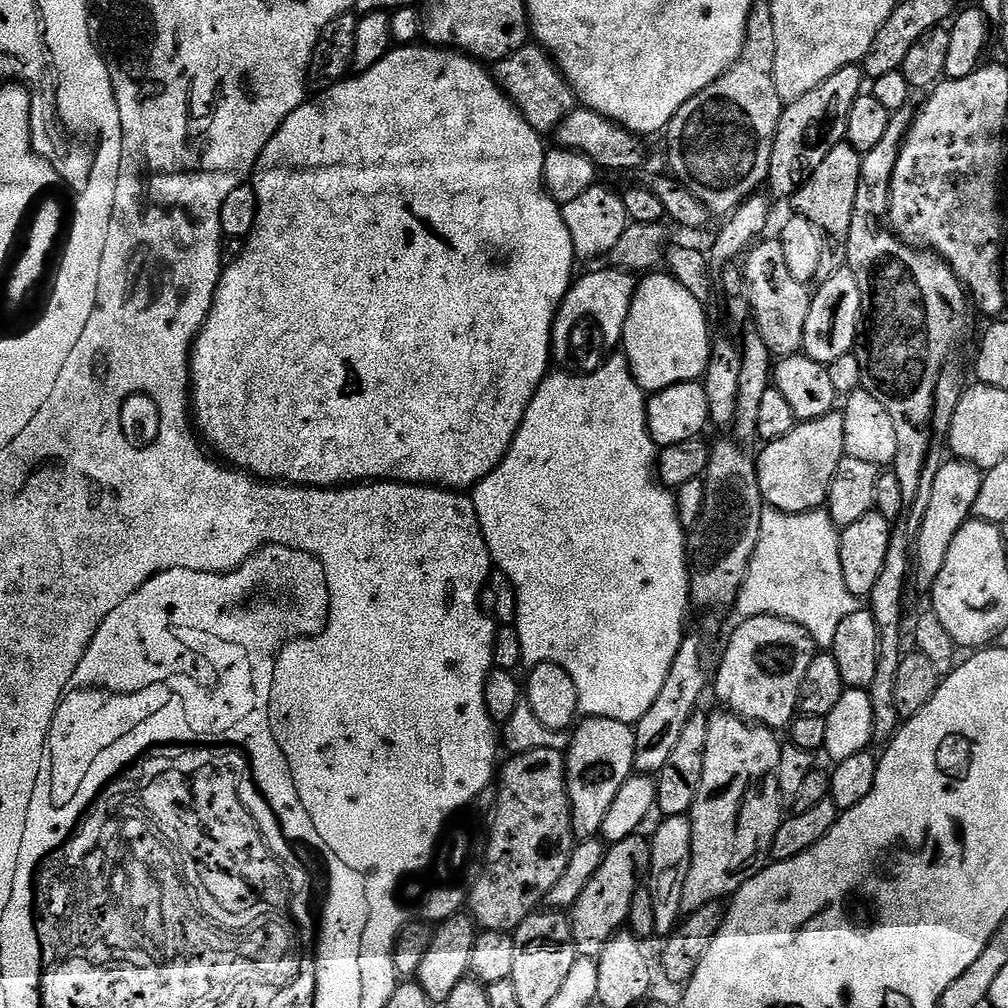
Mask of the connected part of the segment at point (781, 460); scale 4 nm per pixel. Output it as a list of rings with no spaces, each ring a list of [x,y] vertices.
[[[833,410],[820,419],[801,421],[790,434],[764,448],[757,455],[756,473],[765,503],[784,513],[817,511],[827,503],[838,463],[846,455],[844,415]]]

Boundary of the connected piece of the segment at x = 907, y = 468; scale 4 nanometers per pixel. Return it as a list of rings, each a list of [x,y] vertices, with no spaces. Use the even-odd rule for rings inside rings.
[[[911,107],[899,108],[888,117],[886,134],[874,146],[874,150],[863,153],[860,162],[860,181],[858,198],[854,198],[854,214],[850,222],[850,234],[846,241],[846,264],[851,268],[854,278],[858,278],[858,290],[862,298],[862,342],[854,351],[862,366],[860,387],[864,388],[894,418],[894,430],[898,433],[898,454],[890,466],[898,478],[905,505],[911,506],[918,494],[918,481],[922,478],[922,466],[932,445],[932,411],[934,410],[934,390],[938,378],[944,373],[952,351],[964,336],[968,324],[970,300],[960,279],[952,273],[952,268],[931,250],[921,250],[907,240],[901,240],[885,224],[888,214],[888,195],[894,166],[898,162],[900,148],[908,137],[914,112]]]

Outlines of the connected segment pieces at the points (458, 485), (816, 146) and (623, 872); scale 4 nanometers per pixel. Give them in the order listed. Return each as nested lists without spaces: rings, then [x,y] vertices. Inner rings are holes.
[[[396,46],[396,47],[393,47],[393,48],[392,48],[392,49],[391,49],[391,50],[389,50],[389,52],[387,52],[387,53],[386,53],[386,54],[385,54],[385,55],[384,55],[384,56],[383,56],[383,57],[382,57],[382,58],[381,58],[381,59],[380,59],[380,60],[379,60],[379,61],[378,61],[378,62],[377,62],[377,64],[375,64],[375,65],[374,65],[374,66],[370,66],[370,67],[369,67],[369,68],[368,68],[368,69],[367,69],[367,70],[366,70],[366,71],[364,71],[364,72],[362,72],[362,73],[359,73],[359,74],[352,74],[352,75],[349,75],[349,76],[348,76],[348,77],[347,77],[347,78],[345,78],[345,79],[343,79],[343,80],[341,80],[341,81],[340,81],[340,83],[338,83],[338,84],[336,84],[336,85],[335,85],[335,86],[334,86],[334,87],[333,87],[333,88],[326,88],[326,89],[323,89],[323,91],[321,91],[321,92],[320,92],[320,93],[319,93],[319,95],[317,95],[317,96],[320,96],[320,97],[318,97],[318,98],[317,98],[317,100],[312,100],[312,99],[309,99],[309,100],[308,100],[308,101],[307,101],[307,102],[305,102],[305,103],[303,103],[303,104],[301,104],[301,106],[300,106],[300,108],[299,108],[299,109],[298,109],[298,110],[294,110],[294,111],[293,111],[293,112],[291,112],[291,114],[289,114],[289,115],[288,115],[288,116],[287,116],[287,118],[285,118],[285,119],[284,119],[284,123],[283,123],[283,124],[281,124],[281,126],[280,126],[280,128],[279,128],[279,130],[278,130],[278,131],[277,131],[277,132],[275,132],[275,133],[274,133],[274,135],[273,135],[273,136],[272,136],[272,137],[271,137],[271,138],[270,138],[270,142],[269,142],[269,143],[268,143],[268,145],[267,145],[267,146],[265,146],[265,147],[264,147],[264,149],[263,149],[263,150],[262,150],[262,154],[261,154],[261,155],[260,155],[260,160],[259,160],[259,162],[258,162],[258,163],[256,163],[256,170],[255,170],[255,173],[254,173],[254,187],[255,187],[255,190],[256,190],[256,197],[257,197],[257,198],[258,198],[258,210],[257,210],[257,211],[256,211],[256,221],[255,221],[255,222],[254,222],[254,226],[253,226],[253,227],[252,227],[252,232],[251,232],[251,234],[250,234],[250,235],[248,235],[248,237],[246,237],[246,239],[245,239],[245,240],[244,240],[244,241],[243,241],[243,244],[244,244],[244,249],[242,249],[242,250],[241,250],[241,252],[240,252],[240,257],[238,257],[238,258],[237,258],[237,260],[236,260],[236,261],[234,261],[234,262],[233,262],[233,264],[232,264],[232,265],[230,265],[230,266],[229,266],[229,268],[228,268],[228,265],[227,265],[227,267],[225,267],[225,268],[224,268],[224,269],[223,269],[223,271],[221,271],[221,274],[220,274],[220,281],[219,281],[219,282],[218,282],[218,286],[217,286],[217,287],[216,287],[216,293],[215,293],[215,294],[214,294],[214,302],[213,302],[213,303],[212,303],[212,309],[211,309],[211,310],[210,310],[210,314],[209,314],[209,315],[208,315],[208,317],[207,317],[207,318],[206,318],[206,322],[205,322],[205,323],[204,323],[204,325],[203,325],[203,326],[202,326],[202,327],[201,327],[201,328],[200,328],[200,332],[199,332],[199,333],[198,333],[198,335],[197,335],[197,336],[196,336],[196,343],[195,343],[195,344],[193,344],[193,345],[192,345],[192,355],[191,355],[191,357],[190,357],[190,412],[191,412],[191,415],[192,415],[192,416],[193,416],[193,417],[194,417],[194,424],[195,424],[195,427],[196,427],[196,428],[197,428],[197,429],[198,429],[198,432],[199,432],[199,435],[200,435],[200,436],[201,436],[201,437],[202,437],[202,440],[203,440],[203,443],[204,443],[204,444],[205,444],[205,445],[207,445],[207,447],[208,447],[208,448],[209,448],[209,449],[211,449],[211,451],[212,451],[212,452],[213,452],[213,453],[215,453],[215,455],[216,455],[216,456],[217,456],[217,457],[220,457],[220,458],[223,458],[223,459],[224,459],[224,460],[225,460],[225,461],[227,461],[227,463],[228,463],[228,464],[229,464],[229,465],[231,465],[231,467],[233,467],[233,468],[235,468],[235,469],[237,469],[237,470],[243,470],[243,471],[245,471],[245,472],[247,472],[247,473],[249,473],[249,474],[251,474],[251,475],[253,475],[253,476],[255,476],[255,477],[257,477],[257,478],[259,478],[259,479],[261,479],[261,480],[266,480],[266,481],[269,481],[269,482],[283,482],[283,483],[286,483],[286,484],[294,484],[294,485],[297,485],[297,486],[307,486],[307,487],[310,487],[310,488],[331,488],[331,487],[333,487],[333,486],[351,486],[351,485],[353,485],[353,484],[355,484],[355,483],[357,483],[357,482],[395,482],[395,483],[397,483],[397,484],[426,484],[426,485],[429,485],[429,486],[439,486],[439,487],[442,487],[442,488],[447,488],[447,489],[449,489],[449,490],[468,490],[468,489],[471,489],[471,488],[472,488],[472,487],[473,487],[473,486],[475,486],[475,485],[477,485],[477,484],[479,484],[479,482],[480,482],[480,480],[481,480],[481,479],[482,479],[482,478],[486,478],[486,477],[487,477],[487,476],[489,476],[489,474],[491,474],[491,472],[492,472],[492,471],[494,471],[494,469],[496,469],[496,468],[497,468],[497,466],[499,466],[499,464],[500,464],[500,463],[501,463],[501,462],[502,462],[502,458],[503,458],[503,457],[504,457],[504,455],[505,455],[505,454],[506,454],[506,453],[507,453],[507,452],[508,452],[508,451],[509,451],[509,450],[510,450],[510,446],[511,446],[511,445],[512,445],[512,443],[513,443],[513,442],[514,442],[514,434],[515,434],[515,433],[516,433],[516,431],[517,431],[517,430],[518,430],[518,426],[519,426],[519,425],[520,425],[520,423],[521,423],[521,422],[522,422],[522,418],[523,418],[523,417],[524,417],[524,415],[526,415],[526,406],[527,406],[527,405],[528,405],[528,403],[530,403],[530,402],[531,402],[531,400],[532,400],[532,399],[533,399],[533,398],[534,398],[534,394],[535,394],[535,393],[536,393],[536,391],[537,391],[537,390],[538,390],[538,386],[539,386],[539,385],[540,385],[540,384],[541,384],[541,382],[543,382],[543,381],[544,381],[544,378],[545,378],[545,376],[547,376],[547,375],[548,375],[548,373],[549,373],[549,371],[550,371],[550,365],[548,365],[548,360],[549,360],[549,361],[550,361],[550,357],[551,357],[551,356],[552,356],[552,324],[553,324],[553,322],[555,322],[555,320],[556,320],[556,311],[558,311],[558,310],[559,310],[559,309],[560,309],[560,304],[561,304],[561,302],[562,302],[562,301],[563,301],[563,300],[564,300],[564,296],[565,296],[565,294],[566,294],[566,293],[568,293],[568,290],[569,290],[569,288],[571,288],[571,287],[572,287],[572,285],[573,285],[573,283],[574,283],[574,275],[573,275],[573,276],[572,276],[572,263],[574,263],[574,264],[576,264],[576,263],[577,263],[577,260],[578,260],[578,259],[577,259],[577,257],[576,257],[576,254],[575,254],[575,248],[574,248],[574,242],[572,242],[572,241],[571,241],[571,236],[570,236],[570,230],[568,230],[568,229],[567,229],[567,226],[566,226],[566,222],[564,222],[564,221],[563,221],[563,214],[562,214],[562,212],[561,212],[561,205],[559,205],[559,204],[557,204],[557,203],[556,203],[556,201],[555,201],[555,200],[553,200],[553,199],[552,199],[552,195],[551,195],[551,194],[550,194],[550,193],[549,193],[549,192],[548,192],[548,190],[547,190],[547,188],[545,188],[545,187],[544,187],[544,154],[545,154],[545,151],[546,151],[546,144],[543,144],[543,142],[542,142],[542,141],[540,141],[540,140],[543,140],[543,139],[542,139],[542,136],[541,136],[541,133],[538,133],[538,132],[535,132],[535,131],[534,131],[534,130],[533,130],[533,129],[532,129],[532,127],[531,127],[531,126],[530,126],[530,122],[526,122],[526,118],[525,118],[525,117],[524,117],[524,115],[523,115],[523,114],[522,114],[522,113],[521,113],[521,112],[520,112],[520,111],[518,111],[518,109],[517,109],[517,108],[516,108],[516,106],[515,106],[515,104],[513,104],[513,102],[512,102],[512,99],[511,99],[511,98],[510,98],[510,97],[508,97],[508,96],[506,96],[506,95],[504,95],[504,92],[503,92],[503,90],[501,90],[501,88],[500,88],[500,87],[498,87],[498,86],[497,86],[497,85],[496,85],[496,78],[495,78],[495,75],[493,75],[493,73],[492,73],[492,72],[491,72],[491,71],[489,71],[489,69],[488,69],[488,72],[487,72],[487,70],[486,70],[486,69],[484,69],[484,68],[487,68],[487,67],[485,67],[485,65],[484,65],[484,64],[483,64],[483,63],[481,63],[481,61],[479,61],[479,60],[477,60],[477,59],[475,59],[475,58],[473,58],[473,57],[471,57],[471,56],[469,56],[469,55],[467,55],[467,54],[465,54],[465,53],[462,53],[462,52],[458,52],[458,51],[455,51],[455,50],[453,50],[453,49],[451,49],[451,48],[445,48],[445,47],[443,47],[443,46],[423,46],[423,47],[424,47],[424,48],[416,48],[416,47],[417,47],[417,46]]]
[[[847,64],[842,66],[842,70],[830,74],[826,82],[810,90],[810,94],[802,94],[802,98],[791,101],[781,111],[766,181],[776,197],[789,199],[797,189],[798,181],[822,166],[822,158],[826,158],[832,147],[845,139],[850,106],[854,106],[865,88],[863,67],[860,64]]]
[[[637,834],[622,842],[611,845],[604,853],[604,861],[590,882],[586,882],[586,890],[578,894],[576,903],[570,909],[572,933],[576,943],[576,951],[581,956],[599,957],[606,942],[628,924],[628,915],[634,902],[634,894],[638,887],[636,871],[647,866],[652,860],[652,845],[643,835]]]

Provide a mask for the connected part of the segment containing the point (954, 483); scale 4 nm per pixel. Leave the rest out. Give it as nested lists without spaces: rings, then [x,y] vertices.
[[[955,458],[949,459],[934,477],[930,506],[926,509],[926,518],[922,518],[922,530],[914,538],[914,580],[916,576],[916,584],[924,594],[931,593],[938,574],[942,574],[954,534],[958,534],[958,530],[962,530],[964,523],[975,513],[983,481],[984,472],[981,469]]]

